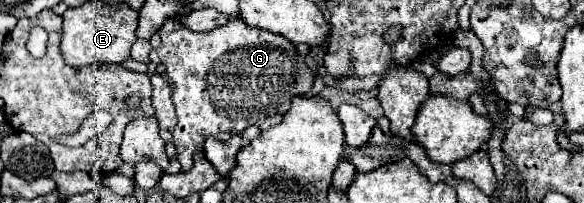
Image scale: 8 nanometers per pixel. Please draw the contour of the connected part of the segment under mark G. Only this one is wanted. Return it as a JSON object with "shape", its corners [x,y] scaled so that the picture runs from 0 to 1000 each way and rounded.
{"shape":[[[409,84],[392,103],[385,133],[372,133],[354,163],[330,163],[320,133],[310,133],[307,94],[286,94],[272,143],[272,172],[276,232],[269,241],[269,271],[300,419],[296,507],[307,606],[296,635],[296,714],[303,734],[300,773],[310,803],[313,852],[330,823],[330,754],[348,734],[354,675],[378,675],[375,695],[389,695],[392,675],[420,645],[426,616],[450,606],[457,576],[471,567],[485,507],[498,498],[502,468],[526,458],[536,429],[536,360],[495,192],[426,133]]]}

